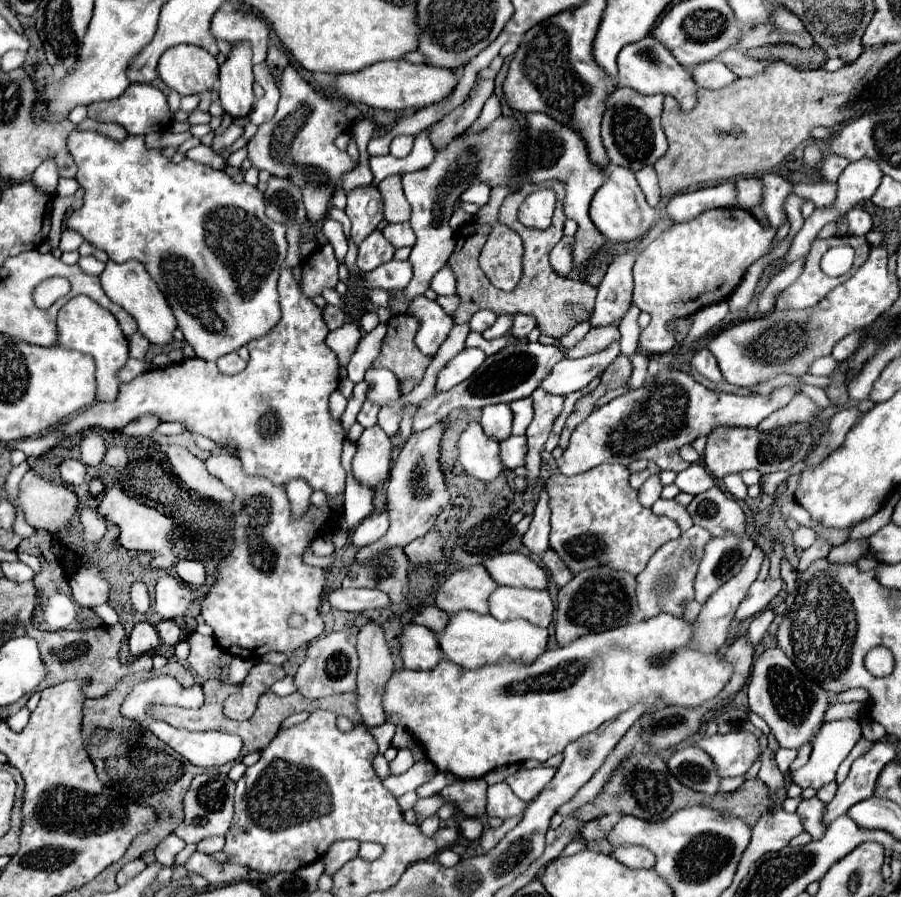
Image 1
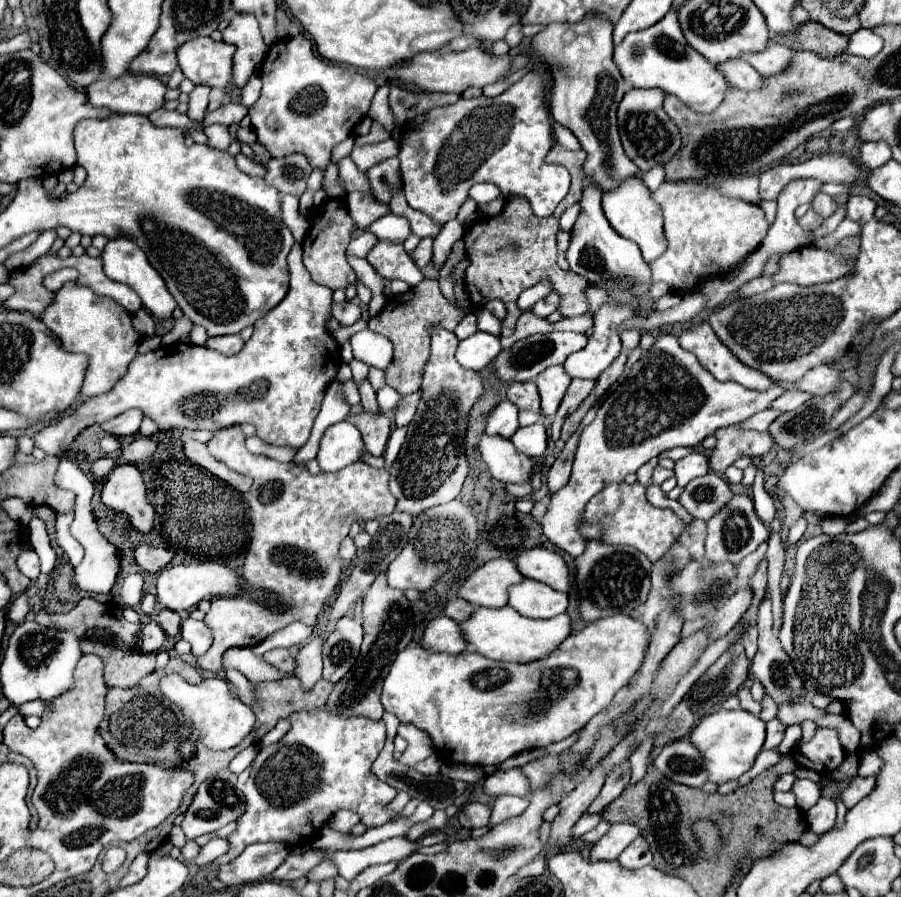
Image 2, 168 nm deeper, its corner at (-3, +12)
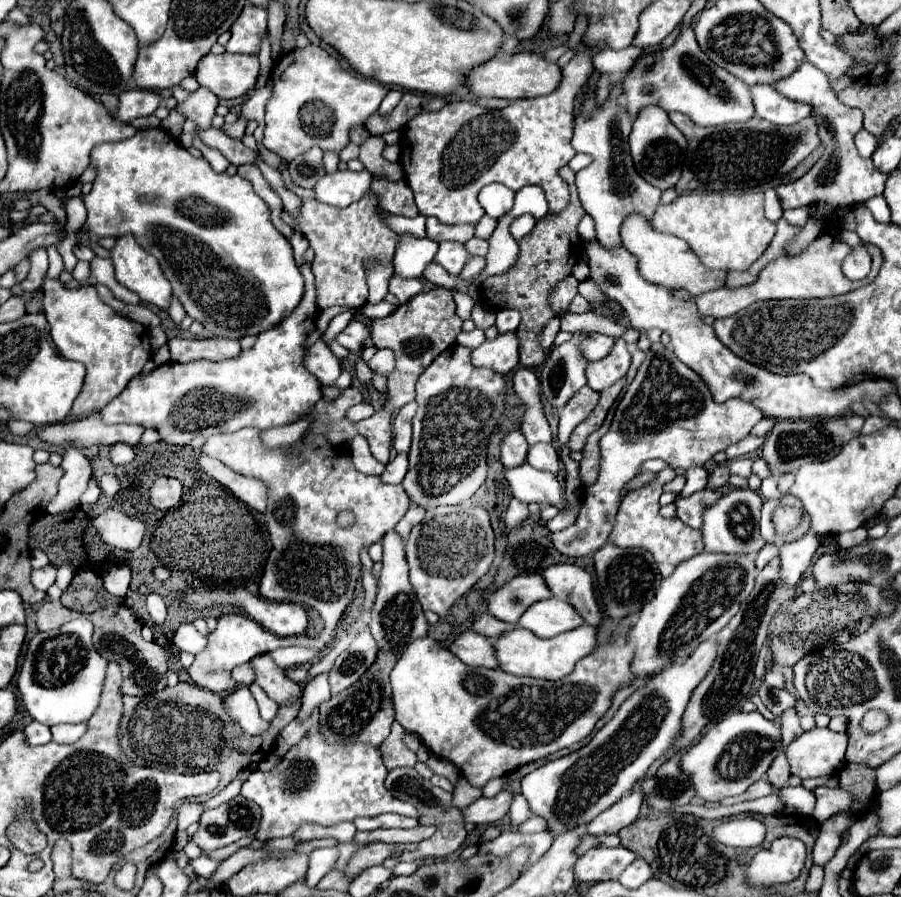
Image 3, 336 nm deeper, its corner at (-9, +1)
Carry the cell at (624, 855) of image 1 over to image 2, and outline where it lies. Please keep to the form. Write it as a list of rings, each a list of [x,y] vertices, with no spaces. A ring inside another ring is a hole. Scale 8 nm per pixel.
[[[637,837],[621,855],[619,855],[619,863],[625,869],[641,869],[645,865],[651,863],[651,851],[649,845],[643,837]]]

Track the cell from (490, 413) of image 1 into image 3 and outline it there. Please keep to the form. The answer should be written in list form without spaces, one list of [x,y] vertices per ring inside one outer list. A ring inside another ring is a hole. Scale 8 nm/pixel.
[[[519,430],[509,432],[501,442],[501,462],[503,462],[503,466],[511,468],[511,466],[517,466],[517,464],[523,464],[525,458],[527,458],[527,450],[529,450],[529,444],[527,444],[525,436]]]

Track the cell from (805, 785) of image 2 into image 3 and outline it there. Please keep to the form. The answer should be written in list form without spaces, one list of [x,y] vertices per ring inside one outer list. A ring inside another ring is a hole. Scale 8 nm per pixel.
[[[785,786],[785,788],[781,788],[779,794],[781,794],[781,800],[783,800],[787,806],[797,808],[801,816],[811,816],[811,814],[813,814],[815,796],[813,796],[811,790],[803,788],[803,786],[797,786],[797,788]]]

